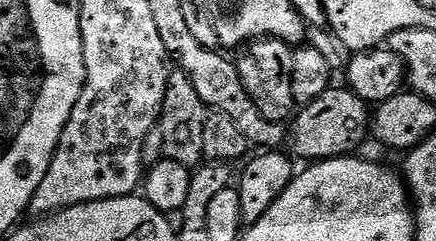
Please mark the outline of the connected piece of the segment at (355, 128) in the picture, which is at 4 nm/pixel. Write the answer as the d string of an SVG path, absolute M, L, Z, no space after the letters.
M327 90L294 115L290 123L291 130L289 126L289 146L291 142L292 150L290 153L296 159L308 158L306 161L311 164L329 158L346 158L354 155L358 151L355 149L371 134L372 117L368 103L362 102L352 90Z

